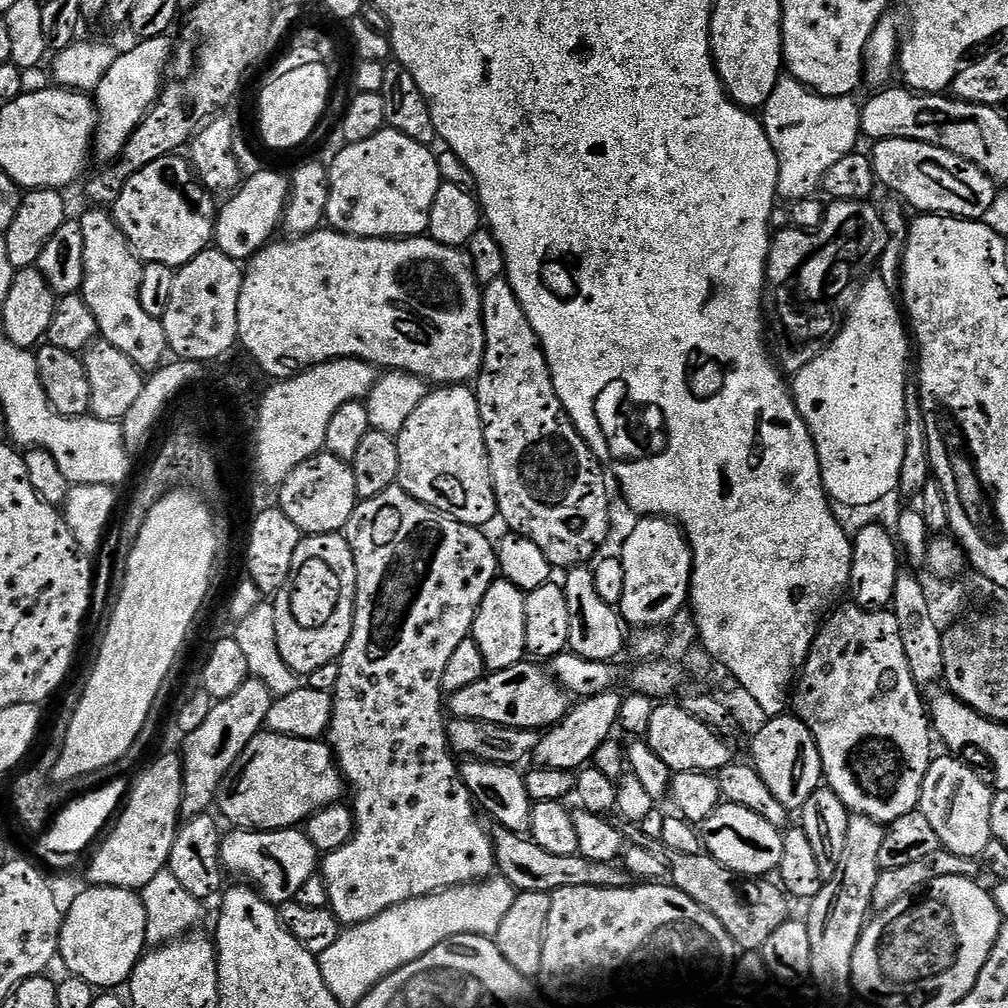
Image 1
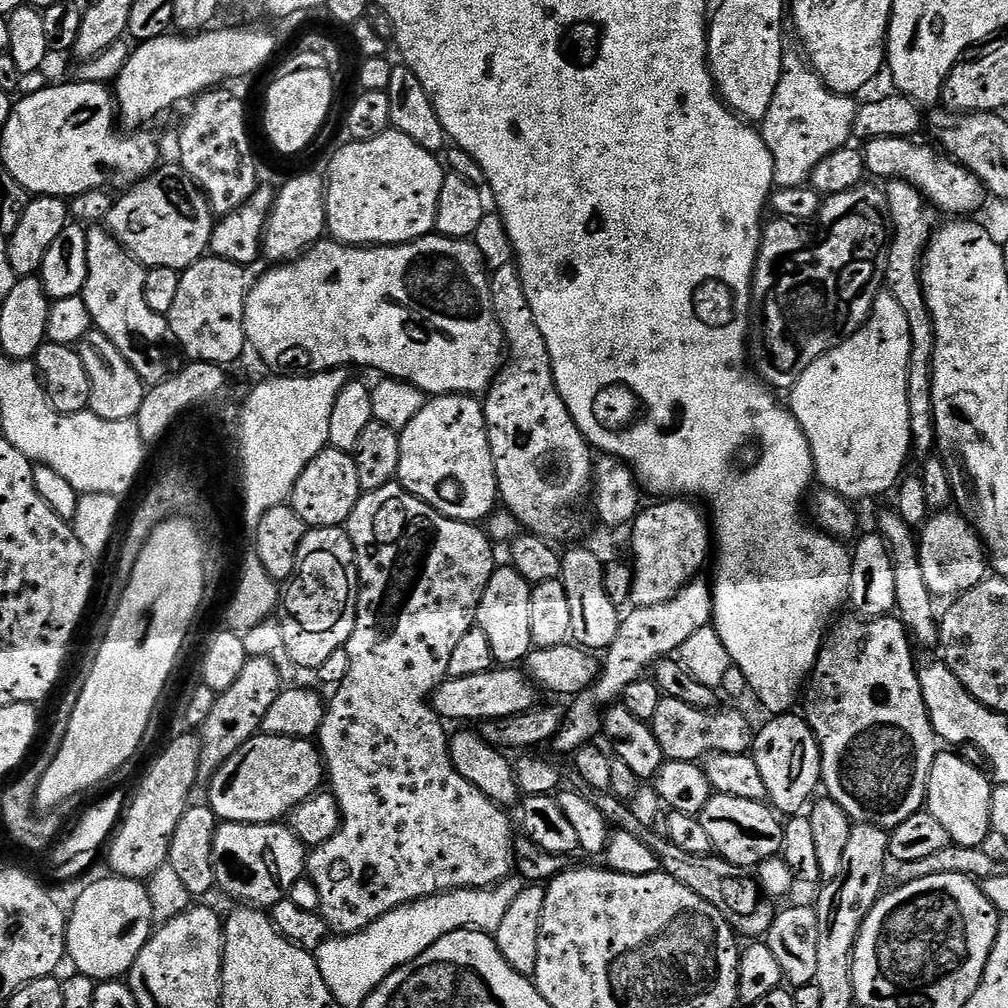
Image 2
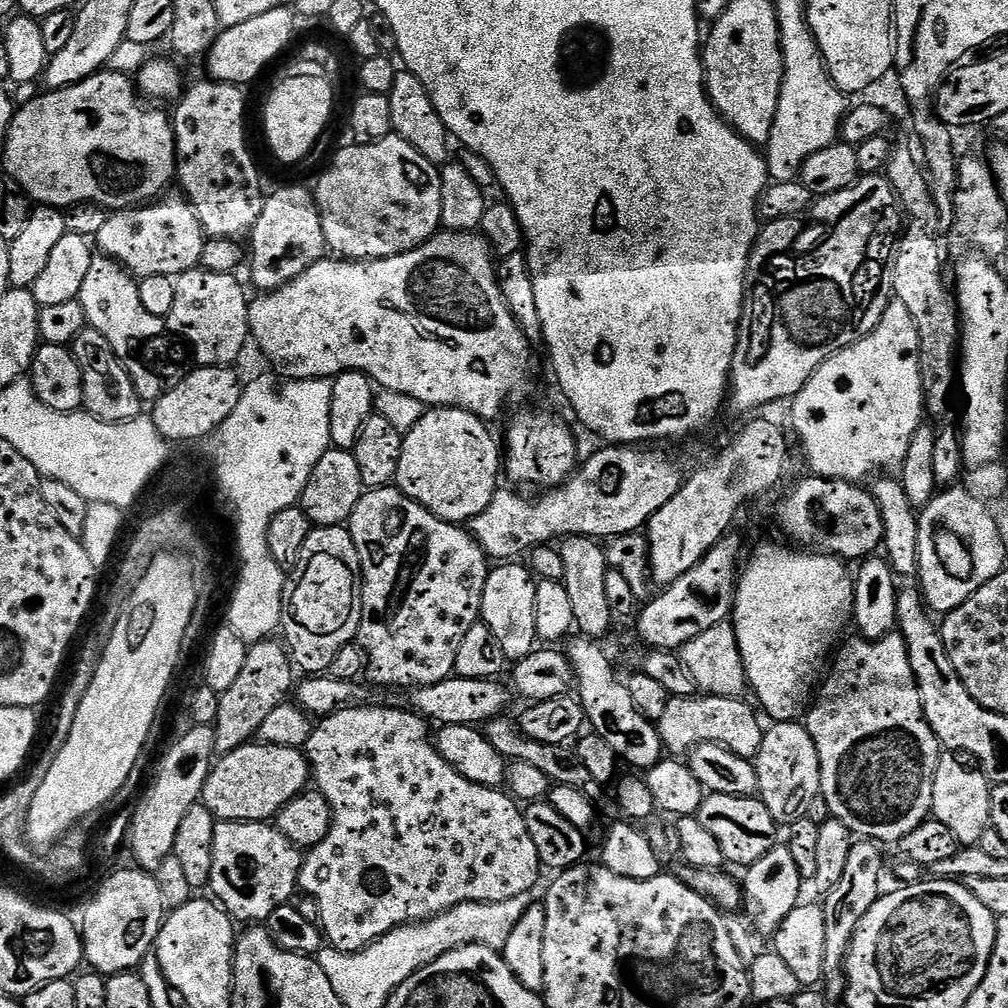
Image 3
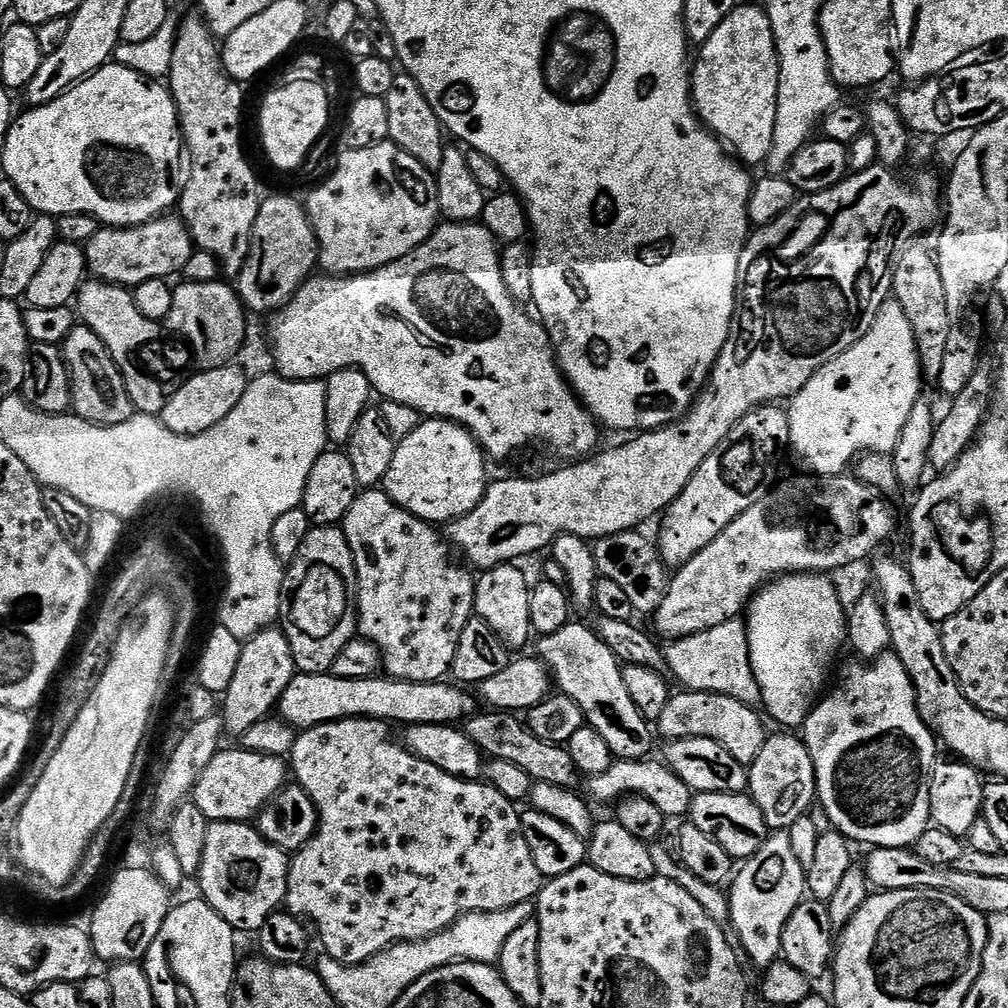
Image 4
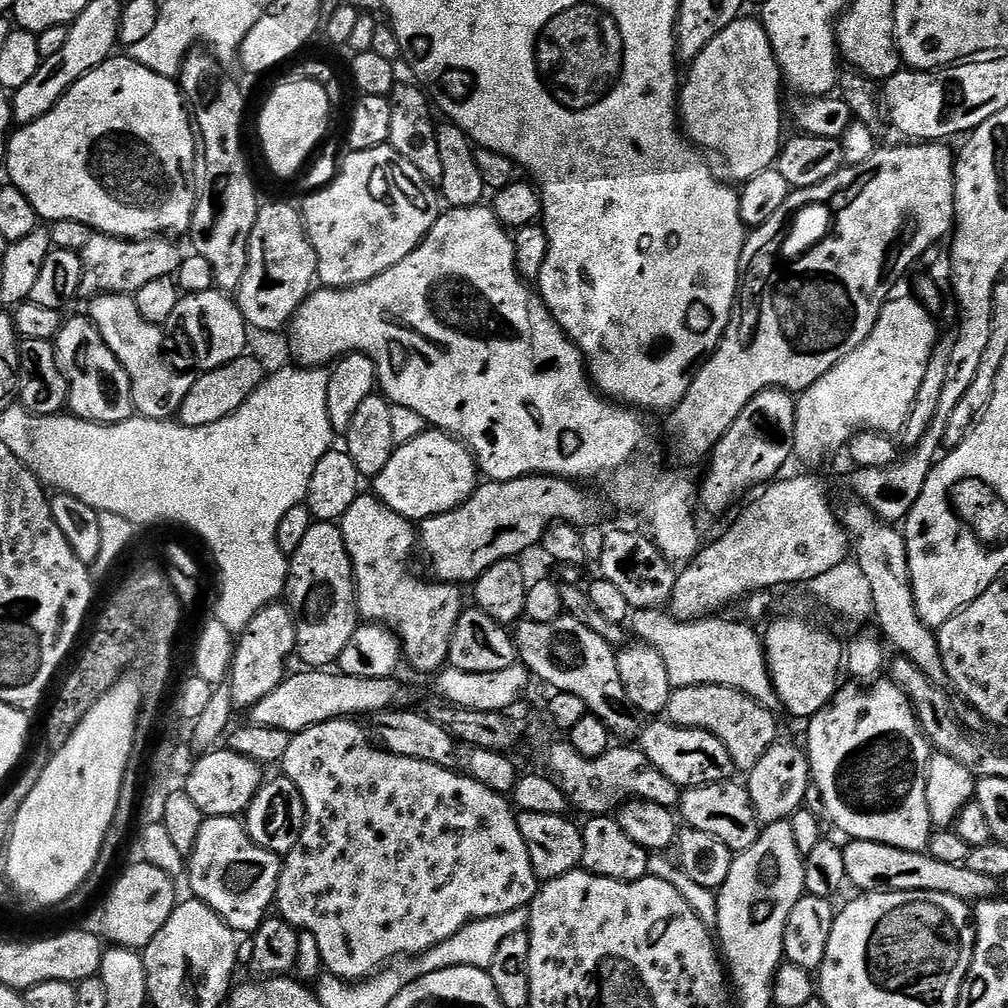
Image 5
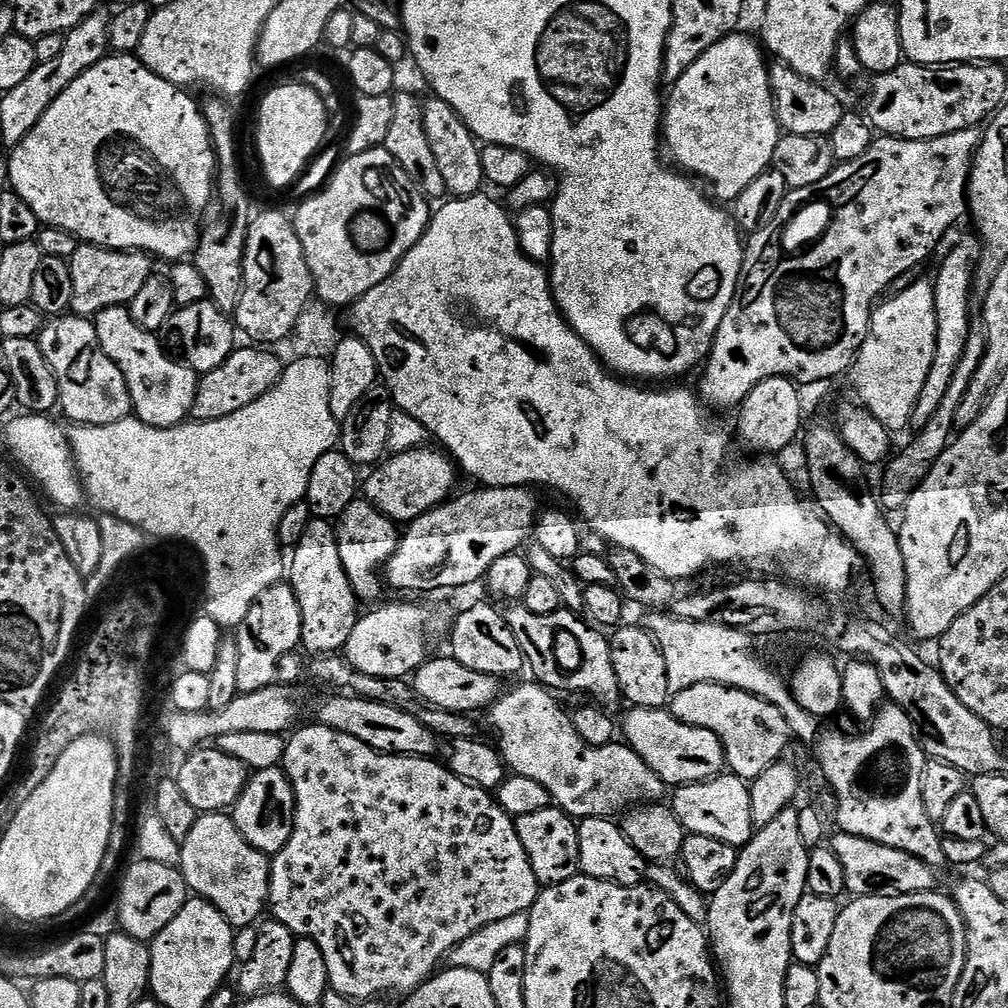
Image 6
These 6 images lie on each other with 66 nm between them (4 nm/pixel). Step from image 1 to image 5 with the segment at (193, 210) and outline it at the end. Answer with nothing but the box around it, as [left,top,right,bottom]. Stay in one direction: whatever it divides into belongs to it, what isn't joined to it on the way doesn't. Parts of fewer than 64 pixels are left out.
[78,234,182,297]

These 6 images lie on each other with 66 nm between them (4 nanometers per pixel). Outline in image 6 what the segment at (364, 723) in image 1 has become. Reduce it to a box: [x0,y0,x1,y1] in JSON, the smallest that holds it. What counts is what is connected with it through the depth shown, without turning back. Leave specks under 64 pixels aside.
[268,498,542,1002]

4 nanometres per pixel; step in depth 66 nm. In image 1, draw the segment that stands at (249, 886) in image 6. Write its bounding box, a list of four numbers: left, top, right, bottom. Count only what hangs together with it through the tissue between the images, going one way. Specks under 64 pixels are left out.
[220,828,318,905]

